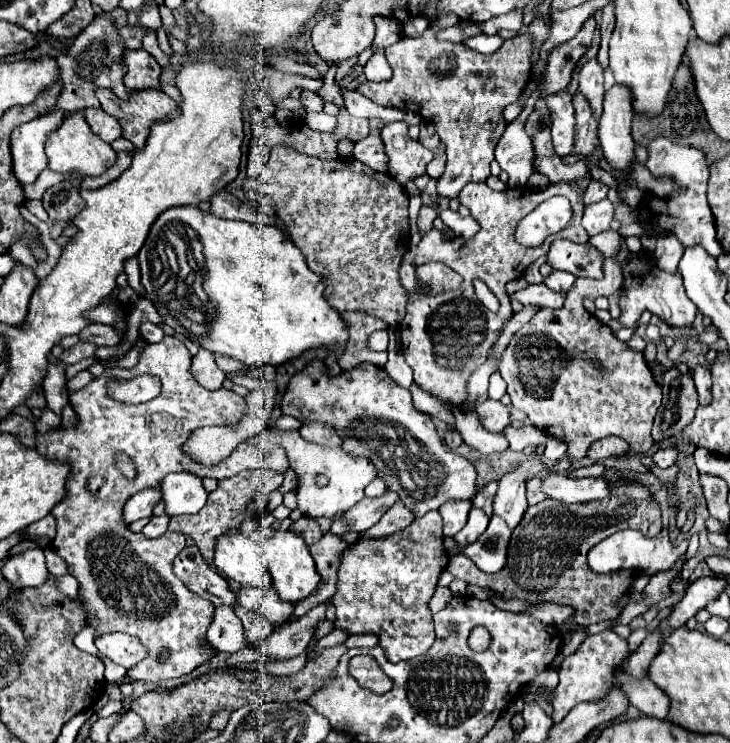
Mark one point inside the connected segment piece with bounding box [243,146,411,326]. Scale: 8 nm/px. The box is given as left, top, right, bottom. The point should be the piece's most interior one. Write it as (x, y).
(351, 222)

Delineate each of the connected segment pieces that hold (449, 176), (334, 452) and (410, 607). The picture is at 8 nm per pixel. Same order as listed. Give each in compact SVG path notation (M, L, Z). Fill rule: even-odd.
M455 14L439 16L439 24L429 26L429 30L419 38L403 36L397 44L385 48L385 58L393 68L393 78L389 82L363 82L357 86L357 92L381 106L413 110L435 122L437 132L447 146L447 166L443 176L437 180L437 194L449 200L457 198L469 182L485 182L489 178L493 150L507 126L503 110L517 102L525 82L529 80L531 52L527 34L505 40L493 54L475 52L463 44L437 42L437 30L455 22Z
M267 430L265 432L269 440L275 444L283 446L289 458L291 470L297 474L299 484L297 484L297 500L299 500L299 510L311 518L337 518L345 514L349 508L353 508L365 494L363 488L369 484L375 476L377 470L369 458L353 458L351 454L345 454L341 446L319 446L313 442L305 442L299 432L281 432L281 430ZM317 476L325 476L329 482L327 486L319 486L315 482Z
M437 510L415 518L415 522L409 524L405 530L389 534L385 538L367 538L365 534L359 534L359 540L345 548L345 554L341 556L341 564L337 568L337 592L331 598L337 608L335 628L345 630L347 634L375 634L389 662L411 660L425 654L435 640L433 620L427 602L431 600L437 588L437 578L447 568L447 562L449 554L443 548L441 516Z

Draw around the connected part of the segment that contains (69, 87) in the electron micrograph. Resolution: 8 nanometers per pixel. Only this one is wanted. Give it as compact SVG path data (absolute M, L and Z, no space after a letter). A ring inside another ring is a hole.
M95 16L95 20L93 20L93 22L91 22L91 24L89 24L89 26L73 40L73 42L71 42L71 46L67 48L67 52L61 54L61 56L57 58L59 70L61 70L61 74L59 74L59 80L61 80L61 92L59 92L59 96L57 96L55 108L49 110L47 114L57 112L57 110L77 112L77 110L85 110L85 108L89 108L89 106L99 108L99 102L97 102L97 98L95 98L95 90L97 90L97 88L111 88L119 98L125 98L129 92L127 92L125 86L123 86L123 74L125 74L123 64L121 64L123 50L125 50L125 46L123 46L123 42L121 42L121 38L119 38L117 28L115 28L107 18Z

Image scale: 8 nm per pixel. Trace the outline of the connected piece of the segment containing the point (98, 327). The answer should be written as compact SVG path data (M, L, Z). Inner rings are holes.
M91 324L87 330L79 334L79 338L97 346L115 346L121 342L123 334L119 334L119 330L115 330L109 324Z

